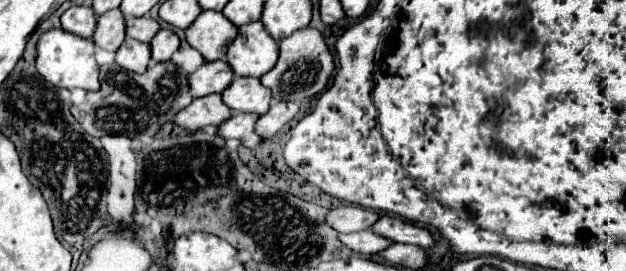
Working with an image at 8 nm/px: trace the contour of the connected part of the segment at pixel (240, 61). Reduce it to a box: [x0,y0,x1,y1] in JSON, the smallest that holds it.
[227,21,279,77]

